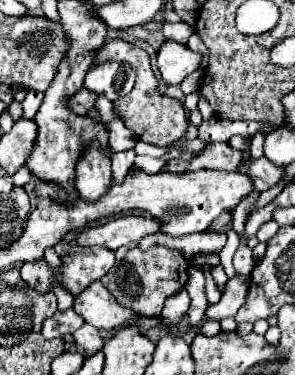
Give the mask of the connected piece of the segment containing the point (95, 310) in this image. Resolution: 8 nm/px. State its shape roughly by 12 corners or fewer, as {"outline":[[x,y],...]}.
{"outline":[[98,280],[74,300],[74,310],[100,330],[136,324]]}

